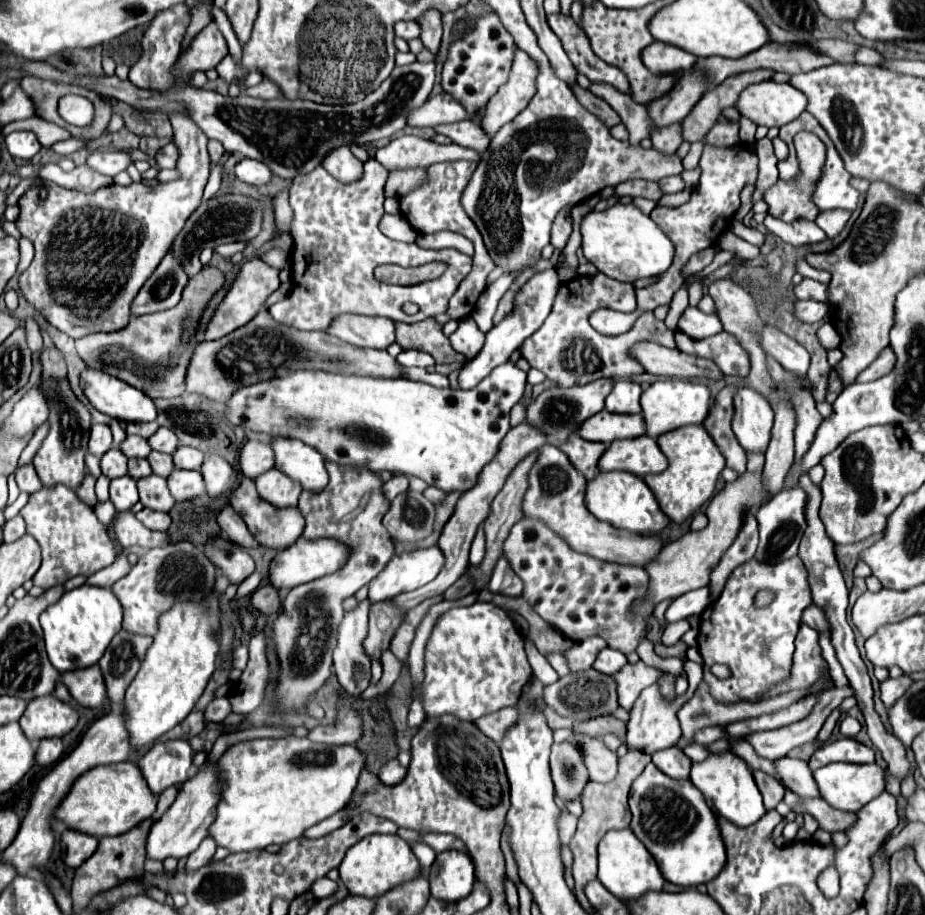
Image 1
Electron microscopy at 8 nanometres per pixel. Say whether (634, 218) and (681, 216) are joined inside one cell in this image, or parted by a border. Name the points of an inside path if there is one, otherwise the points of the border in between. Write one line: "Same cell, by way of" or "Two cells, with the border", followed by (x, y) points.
Two cells, with the border (650, 216), (675, 245), (675, 257), (671, 267), (659, 276)

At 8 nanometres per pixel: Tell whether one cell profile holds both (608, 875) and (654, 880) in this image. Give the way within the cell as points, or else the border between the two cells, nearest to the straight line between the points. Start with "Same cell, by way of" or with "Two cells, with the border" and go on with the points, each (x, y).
Same cell, by way of (631, 866)

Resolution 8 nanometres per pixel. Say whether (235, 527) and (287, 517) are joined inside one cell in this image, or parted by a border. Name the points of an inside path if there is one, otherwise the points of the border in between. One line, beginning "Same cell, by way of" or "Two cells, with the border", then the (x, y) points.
Two cells, with the border (230, 505), (245, 521), (247, 528), (255, 535), (256, 541), (259, 541), (264, 547)

